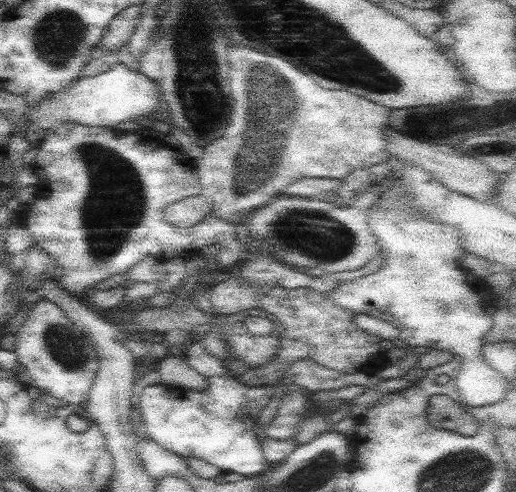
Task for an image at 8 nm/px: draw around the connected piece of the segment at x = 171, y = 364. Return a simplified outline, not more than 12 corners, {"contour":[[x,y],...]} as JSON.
{"contour":[[184,356],[157,366],[163,388],[208,389],[208,380]]}

